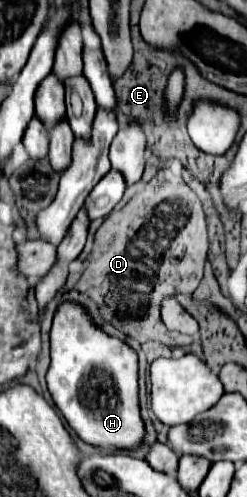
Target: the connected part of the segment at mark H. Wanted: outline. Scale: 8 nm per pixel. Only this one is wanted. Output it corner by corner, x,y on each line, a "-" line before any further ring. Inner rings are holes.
62,303
54,315
52,331
50,331
50,351
52,363
46,373
48,391
52,395
54,405
60,409
68,425
76,431
76,435
102,449
130,449
136,447
144,437
144,425
140,419
138,407
138,357
136,353
122,343
120,339
108,337
102,329
94,327
88,313
76,303

